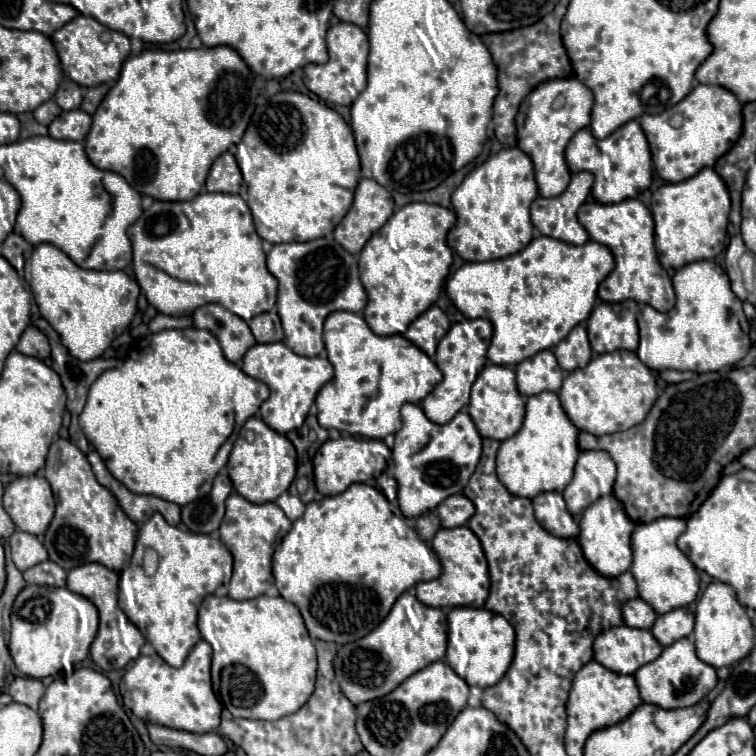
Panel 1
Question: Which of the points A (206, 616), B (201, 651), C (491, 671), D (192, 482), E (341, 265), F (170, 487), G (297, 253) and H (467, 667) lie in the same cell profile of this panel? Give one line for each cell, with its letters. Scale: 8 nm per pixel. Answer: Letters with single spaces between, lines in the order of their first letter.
A
B
C H
D F
E G

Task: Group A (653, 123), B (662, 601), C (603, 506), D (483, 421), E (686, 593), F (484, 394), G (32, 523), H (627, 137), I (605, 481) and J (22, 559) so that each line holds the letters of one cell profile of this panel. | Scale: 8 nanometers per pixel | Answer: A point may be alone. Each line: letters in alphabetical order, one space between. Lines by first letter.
A
B E
C
D F
G
H
I
J

